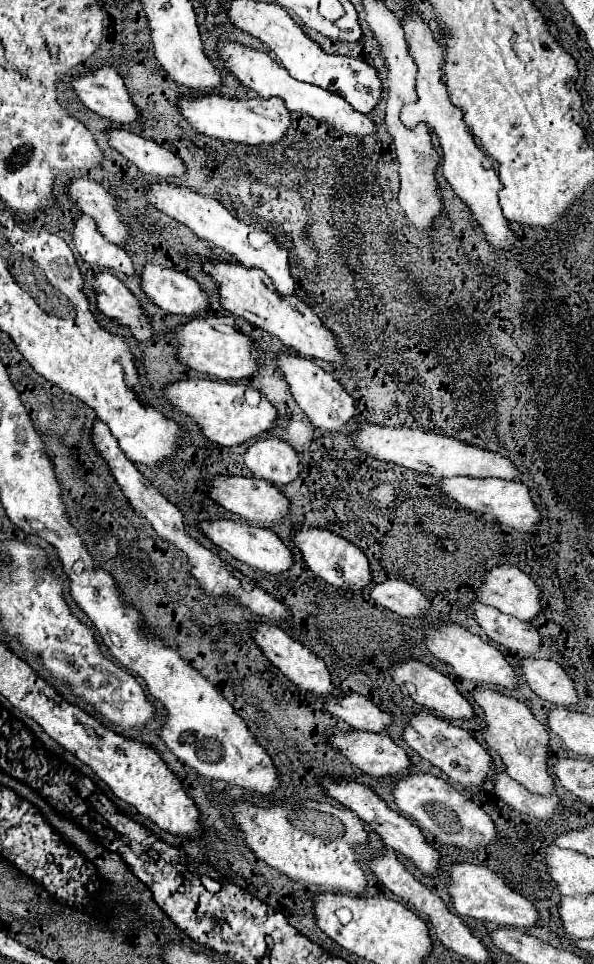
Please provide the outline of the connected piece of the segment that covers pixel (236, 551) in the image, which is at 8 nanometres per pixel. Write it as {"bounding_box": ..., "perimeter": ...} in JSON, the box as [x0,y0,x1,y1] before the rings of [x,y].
{"bounding_box":[197,519,293,573],"perimeter":[[[217,519],[217,521],[201,521],[197,523],[197,529],[213,541],[213,545],[227,551],[231,557],[235,557],[241,563],[247,563],[253,569],[261,569],[265,573],[283,573],[293,565],[293,555],[283,545],[283,541],[271,531],[257,525],[247,523],[235,523],[231,519]]]}

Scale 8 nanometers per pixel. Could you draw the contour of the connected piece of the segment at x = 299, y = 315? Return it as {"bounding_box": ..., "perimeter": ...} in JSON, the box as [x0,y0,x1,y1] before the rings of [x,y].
{"bounding_box":[199,259,343,361],"perimeter":[[[203,259],[199,261],[205,275],[209,275],[219,287],[219,305],[237,317],[247,319],[255,327],[265,329],[267,333],[281,339],[281,343],[307,359],[321,359],[321,361],[343,361],[343,355],[337,347],[335,337],[329,329],[323,327],[321,319],[305,305],[299,297],[283,297],[277,293],[273,281],[261,273],[261,269],[249,269],[241,263],[229,263],[219,259]]]}

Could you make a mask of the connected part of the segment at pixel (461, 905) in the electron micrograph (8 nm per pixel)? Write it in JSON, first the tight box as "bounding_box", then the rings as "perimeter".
{"bounding_box":[447,863,537,929],"perimeter":[[[453,863],[447,873],[447,893],[451,895],[453,907],[459,915],[475,917],[481,921],[493,921],[503,927],[529,929],[537,923],[537,909],[519,893],[515,893],[501,877],[491,869],[473,863]]]}

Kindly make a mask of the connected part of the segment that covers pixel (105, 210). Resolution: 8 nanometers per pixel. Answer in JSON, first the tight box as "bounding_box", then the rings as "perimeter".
{"bounding_box":[67,177,129,245],"perimeter":[[[83,177],[71,179],[67,183],[67,197],[79,207],[81,213],[95,219],[97,231],[111,243],[121,245],[129,237],[129,229],[117,215],[117,199],[99,183]]]}

